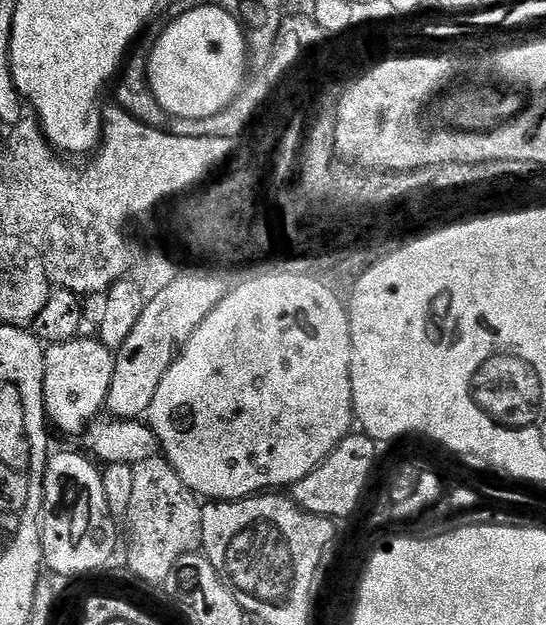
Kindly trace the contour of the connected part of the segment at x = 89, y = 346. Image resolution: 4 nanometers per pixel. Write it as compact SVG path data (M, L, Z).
M77 337L63 343L52 343L45 348L44 405L46 406L46 417L55 432L56 430L63 431L66 435L81 436L86 428L103 414L108 389L112 385L115 352L107 348L98 337L84 338Z

